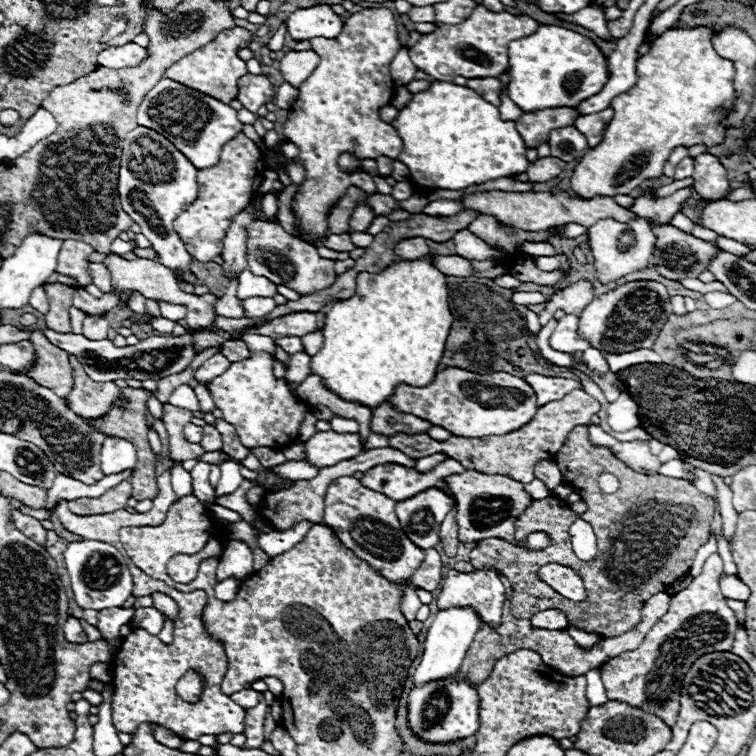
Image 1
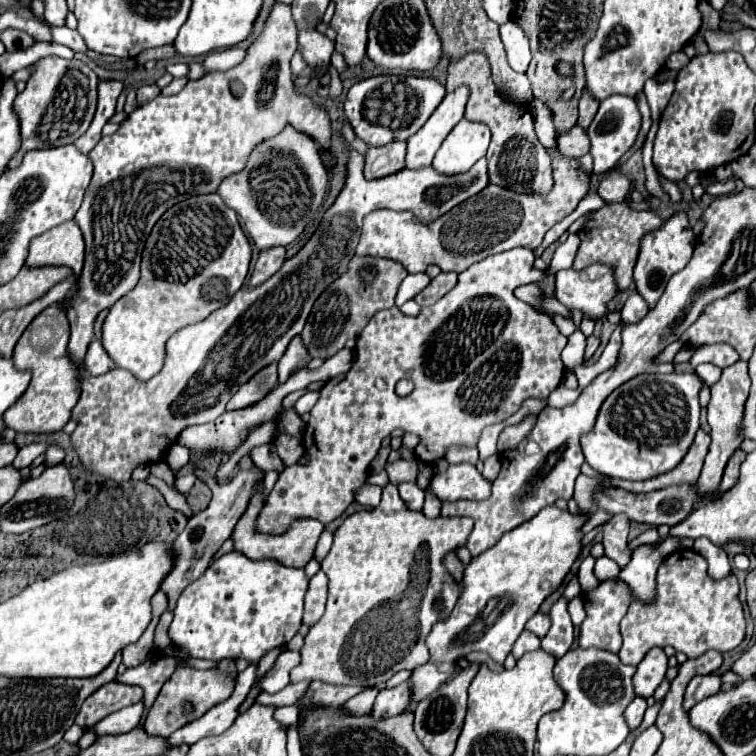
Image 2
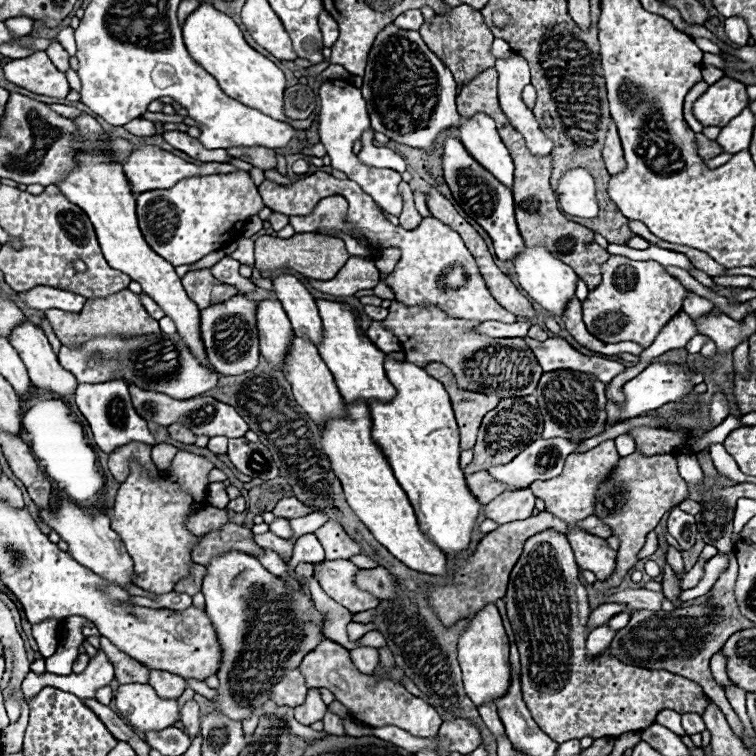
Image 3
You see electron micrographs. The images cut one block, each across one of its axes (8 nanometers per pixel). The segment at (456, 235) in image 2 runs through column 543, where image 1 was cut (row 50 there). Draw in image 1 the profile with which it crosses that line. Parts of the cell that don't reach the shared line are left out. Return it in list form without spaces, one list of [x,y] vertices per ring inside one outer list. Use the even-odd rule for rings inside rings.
[[[242,26],[222,30],[216,40],[208,42],[206,46],[200,46],[192,54],[188,54],[188,56],[180,58],[176,64],[172,64],[172,68],[168,68],[168,72],[164,76],[172,78],[172,80],[176,80],[188,88],[194,88],[198,92],[204,92],[206,96],[218,98],[224,104],[230,104],[232,100],[238,98],[238,80],[248,74],[246,62],[240,60],[238,50],[248,48],[252,38],[254,38],[254,34]],[[124,44],[124,46],[112,46],[106,48],[98,55],[98,64],[108,68],[124,68],[138,64],[146,56],[146,50],[138,44]]]

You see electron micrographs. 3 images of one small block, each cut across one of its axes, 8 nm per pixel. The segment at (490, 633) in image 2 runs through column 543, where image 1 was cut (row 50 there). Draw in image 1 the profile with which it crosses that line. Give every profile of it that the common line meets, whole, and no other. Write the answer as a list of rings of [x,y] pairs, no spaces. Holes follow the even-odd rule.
[[[540,26],[534,34],[510,44],[512,80],[508,96],[524,112],[556,106],[578,106],[582,100],[596,96],[608,82],[608,60],[602,50],[584,34],[560,26]]]

